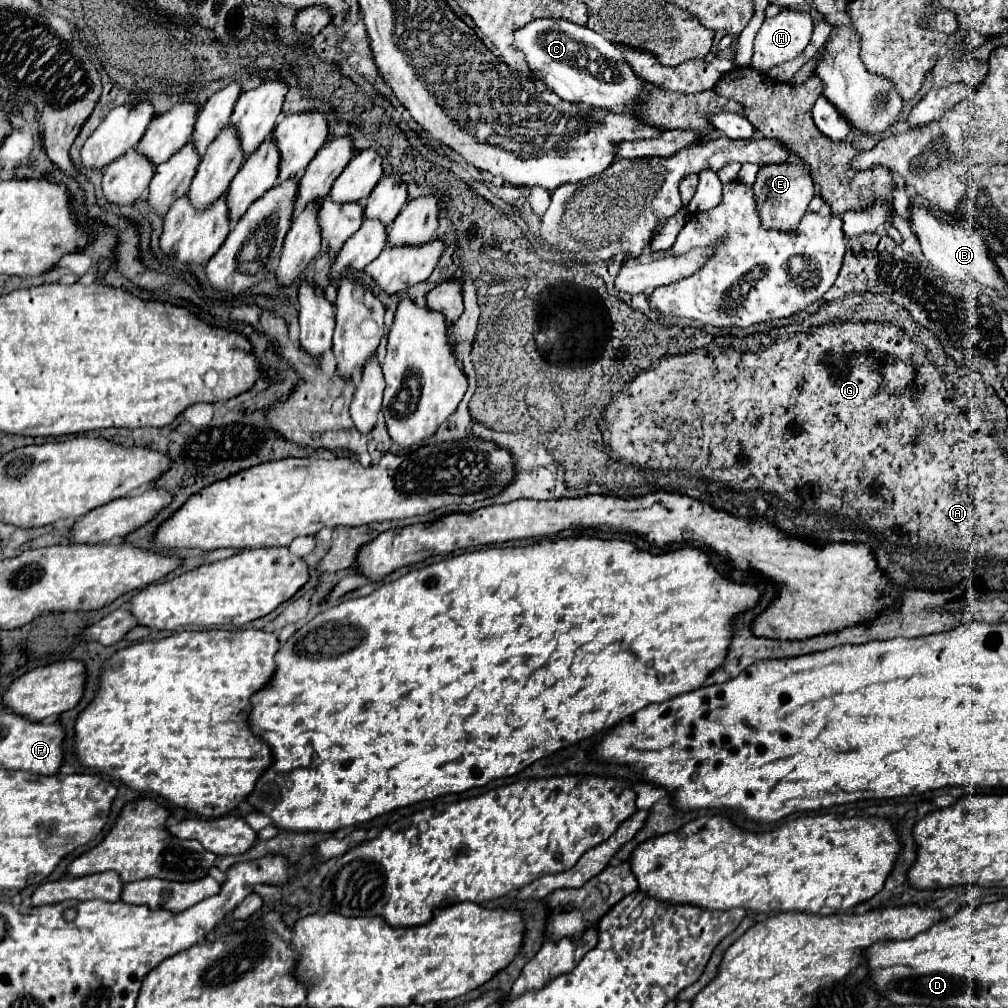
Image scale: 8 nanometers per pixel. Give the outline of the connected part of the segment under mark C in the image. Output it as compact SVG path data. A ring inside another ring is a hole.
M534 18L514 30L514 48L526 58L536 86L544 86L570 102L584 102L606 110L630 108L646 96L648 84L640 82L612 42L598 32L568 20Z

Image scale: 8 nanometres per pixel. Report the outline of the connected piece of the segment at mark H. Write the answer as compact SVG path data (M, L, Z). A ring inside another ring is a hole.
M784 8L776 16L766 18L756 34L756 40L754 40L754 56L752 56L750 68L766 74L770 68L796 58L798 54L802 54L802 50L810 42L812 28L814 28L814 22L812 22L810 14L800 12L800 10L786 10Z

